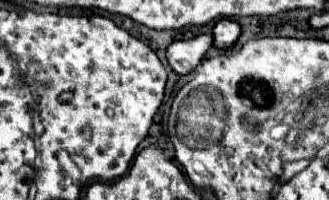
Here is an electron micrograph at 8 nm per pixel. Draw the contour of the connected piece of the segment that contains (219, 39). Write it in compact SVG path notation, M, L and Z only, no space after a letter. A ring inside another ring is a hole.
M220 19L214 27L214 47L226 49L230 47L240 35L240 25L232 19Z

